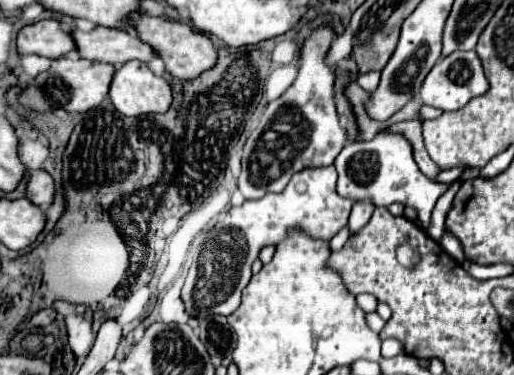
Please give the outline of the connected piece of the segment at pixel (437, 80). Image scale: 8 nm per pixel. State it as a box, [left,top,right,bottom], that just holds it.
[421,50,489,110]

